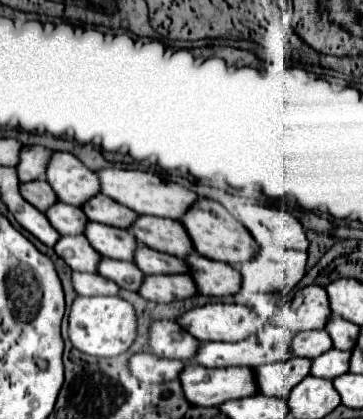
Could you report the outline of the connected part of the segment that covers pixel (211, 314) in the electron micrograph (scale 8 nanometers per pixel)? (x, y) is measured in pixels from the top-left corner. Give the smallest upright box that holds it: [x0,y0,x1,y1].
[177,302,263,342]

